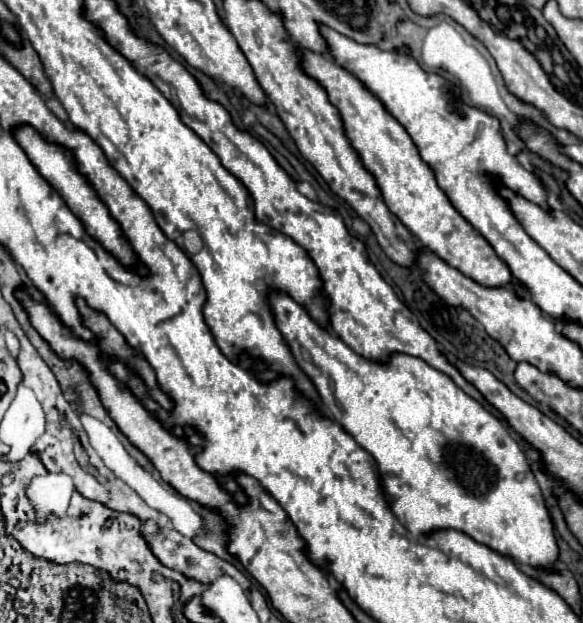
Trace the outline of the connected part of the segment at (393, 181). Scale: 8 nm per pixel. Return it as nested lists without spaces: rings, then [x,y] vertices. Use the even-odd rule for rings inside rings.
[[[303,50],[303,58],[307,58],[307,62],[303,62],[303,70],[307,70],[307,74],[311,74],[327,90],[329,100],[341,112],[345,132],[367,170],[371,170],[375,176],[389,210],[409,228],[421,246],[481,286],[511,286],[513,276],[509,266],[495,254],[491,244],[455,210],[455,206],[439,188],[431,166],[421,160],[417,146],[411,142],[411,136],[385,110],[383,102],[379,102],[379,98],[375,98],[353,74],[337,66],[327,54]]]

